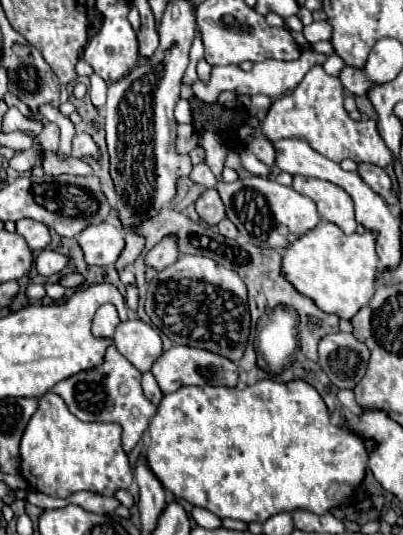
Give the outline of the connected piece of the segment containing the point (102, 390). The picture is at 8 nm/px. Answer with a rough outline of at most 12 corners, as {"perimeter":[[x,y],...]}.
{"perimeter":[[114,345],[56,383],[80,421],[122,425],[132,451],[156,413]]}

